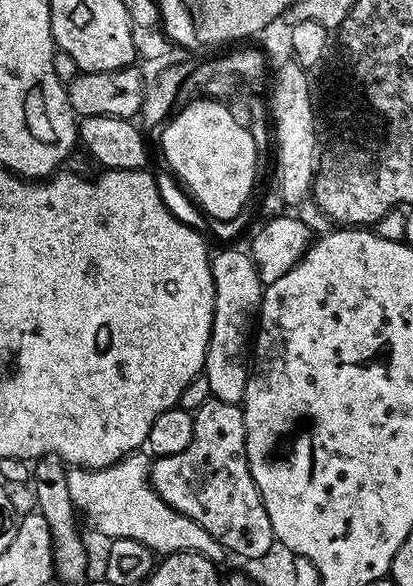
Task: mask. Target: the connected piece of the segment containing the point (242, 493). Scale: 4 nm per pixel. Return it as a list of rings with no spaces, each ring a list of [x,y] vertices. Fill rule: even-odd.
[[[212,396],[195,414],[193,423],[193,439],[189,439],[189,447],[185,451],[177,451],[177,455],[168,457],[155,457],[151,462],[151,486],[181,515],[193,519],[221,547],[225,547],[228,554],[245,556],[249,559],[257,559],[265,555],[277,542],[273,523],[269,523],[269,511],[265,511],[265,503],[257,491],[257,483],[253,483],[253,475],[249,471],[249,459],[247,458],[247,436],[245,435],[245,419],[243,410],[239,405],[225,403],[221,399]]]

